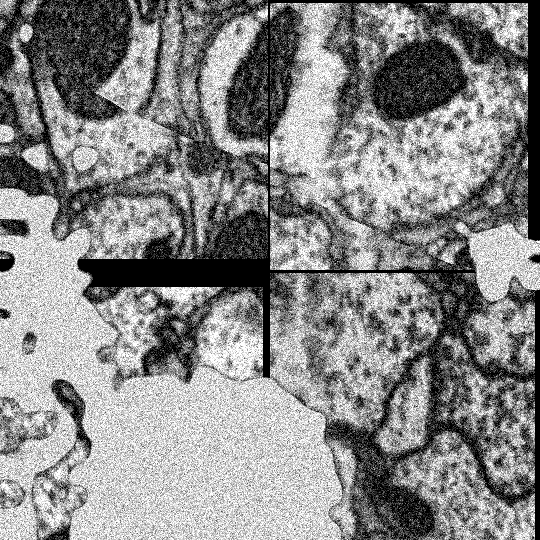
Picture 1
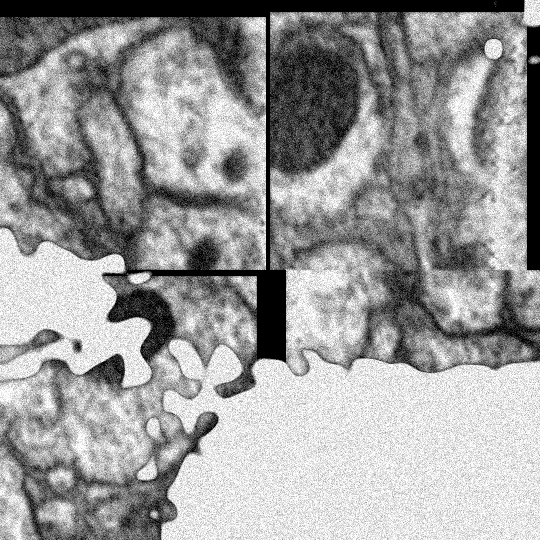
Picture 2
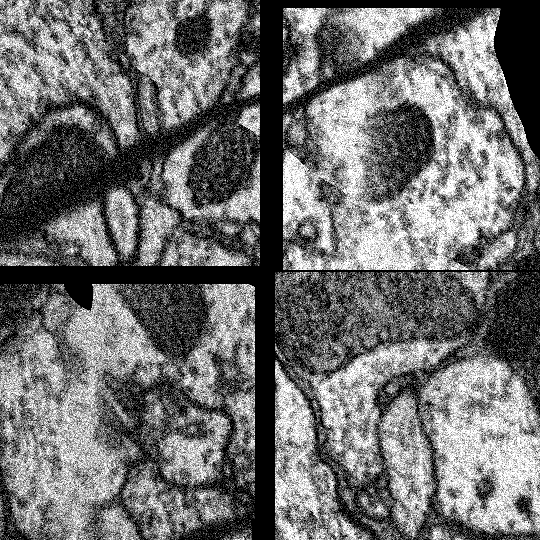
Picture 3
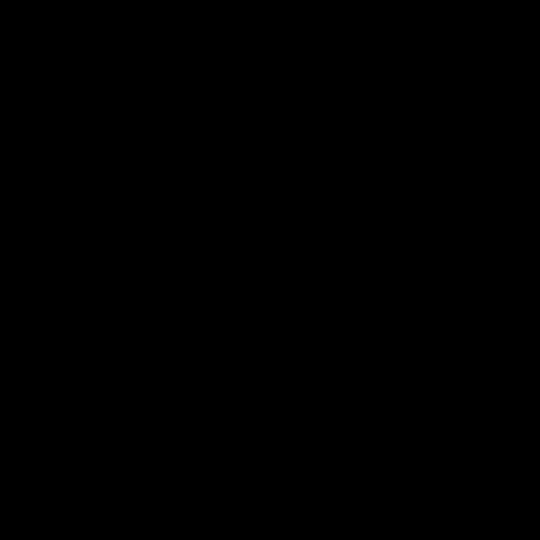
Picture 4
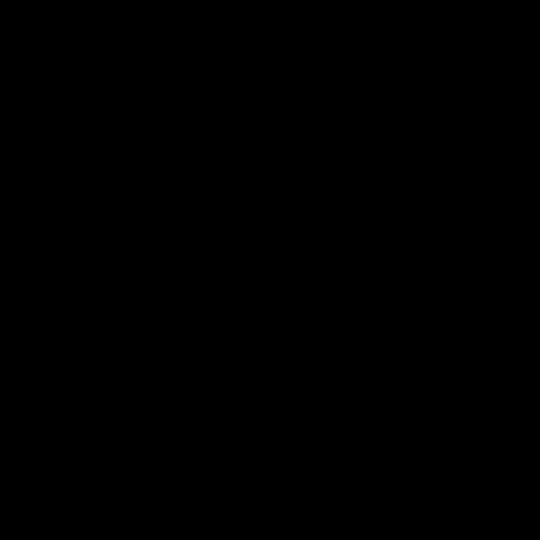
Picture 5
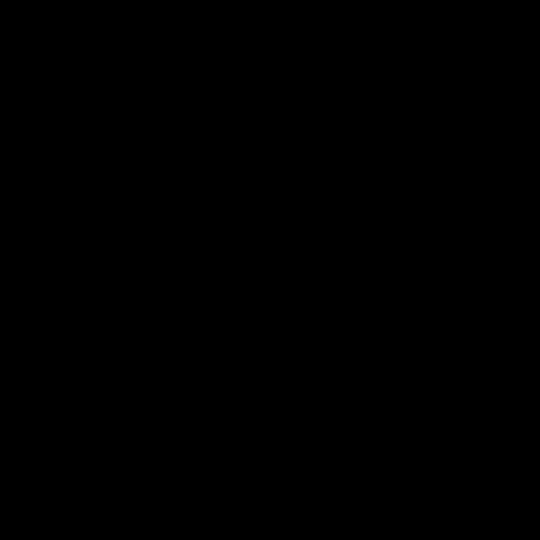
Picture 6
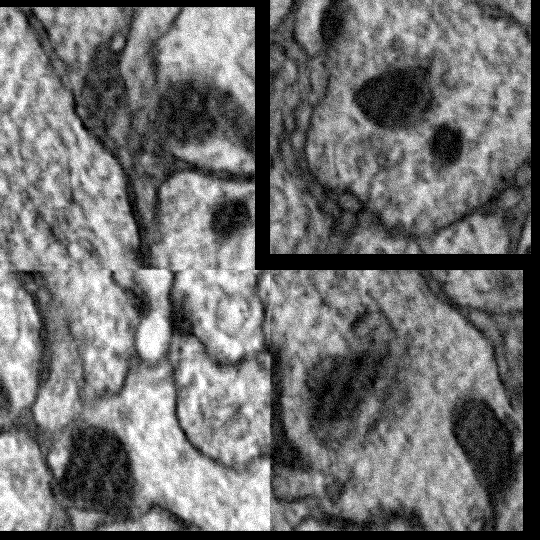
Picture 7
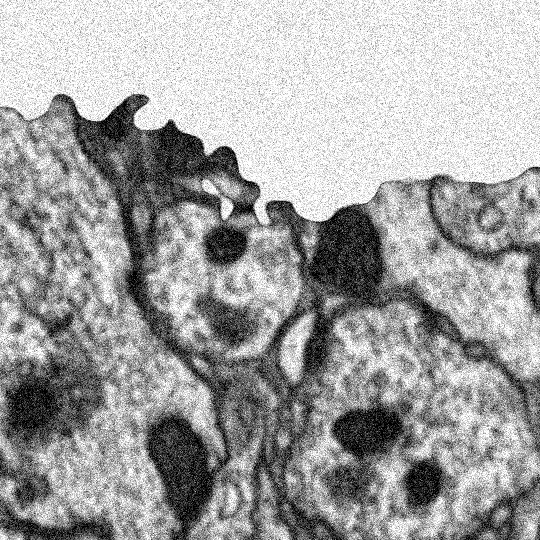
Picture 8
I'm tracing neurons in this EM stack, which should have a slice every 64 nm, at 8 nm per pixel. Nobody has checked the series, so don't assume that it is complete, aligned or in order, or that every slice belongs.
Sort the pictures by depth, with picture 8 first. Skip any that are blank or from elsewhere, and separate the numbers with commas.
8, 7, 3, 2, 1

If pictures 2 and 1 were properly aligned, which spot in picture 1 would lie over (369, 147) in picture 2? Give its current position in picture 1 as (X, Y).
(127, 94)

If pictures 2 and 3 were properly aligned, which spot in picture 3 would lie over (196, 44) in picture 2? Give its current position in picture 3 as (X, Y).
(508, 378)

